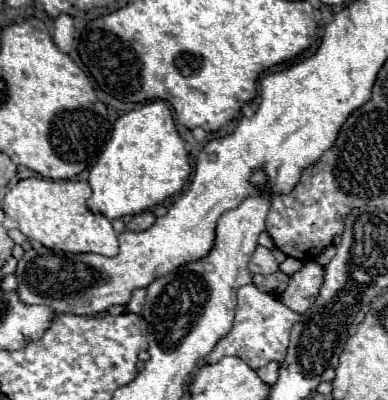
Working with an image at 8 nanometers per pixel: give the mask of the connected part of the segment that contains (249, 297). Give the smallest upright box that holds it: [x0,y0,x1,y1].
[205,283,301,369]

